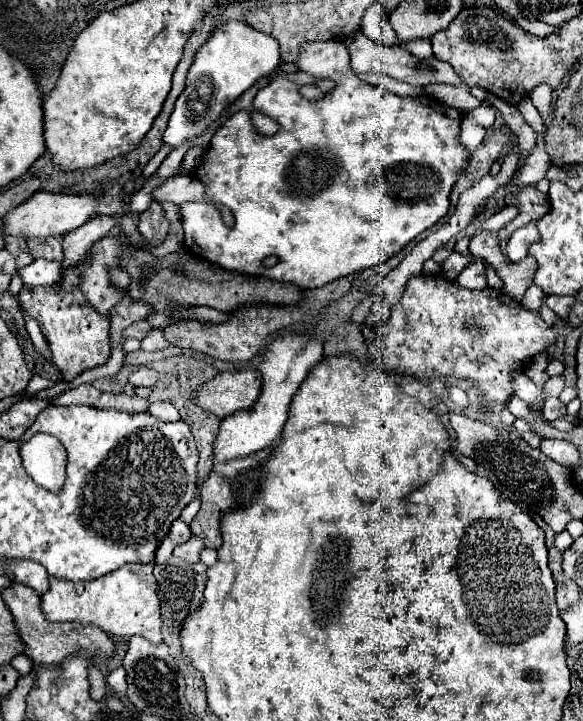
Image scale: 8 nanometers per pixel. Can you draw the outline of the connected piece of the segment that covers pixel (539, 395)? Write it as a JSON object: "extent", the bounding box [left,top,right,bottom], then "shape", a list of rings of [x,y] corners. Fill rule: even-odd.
{"extent":[512,368,544,404],"shape":[[[522,368],[518,372],[514,372],[512,386],[514,386],[514,396],[518,396],[520,400],[524,400],[528,404],[544,398],[544,392],[522,372]]]}

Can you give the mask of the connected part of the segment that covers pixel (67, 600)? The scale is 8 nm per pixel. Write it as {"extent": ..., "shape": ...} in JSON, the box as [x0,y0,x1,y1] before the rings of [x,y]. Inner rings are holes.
{"extent":[42,564,160,644],"shape":[[[124,564],[122,568],[90,582],[70,582],[50,578],[50,590],[42,596],[42,612],[50,622],[80,622],[94,624],[106,634],[120,638],[144,636],[146,640],[160,644],[160,600],[156,594],[156,578],[152,564]]]}

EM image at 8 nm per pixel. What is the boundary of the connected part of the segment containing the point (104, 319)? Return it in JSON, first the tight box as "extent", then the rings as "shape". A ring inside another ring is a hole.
{"extent":[18,268,110,380],"shape":[[[68,268],[68,270],[64,270],[64,276],[62,276],[62,284],[60,286],[56,286],[56,288],[34,288],[32,292],[28,292],[24,288],[20,292],[20,296],[18,296],[20,298],[20,304],[22,304],[22,310],[26,314],[30,314],[40,324],[40,330],[42,330],[48,346],[50,346],[52,360],[62,370],[64,380],[72,380],[74,376],[82,374],[84,370],[102,366],[110,358],[110,336],[108,336],[110,334],[110,318],[108,316],[102,316],[100,312],[96,312],[90,306],[90,302],[86,300],[86,296],[78,288],[78,280],[80,280],[80,274],[74,268]]]}

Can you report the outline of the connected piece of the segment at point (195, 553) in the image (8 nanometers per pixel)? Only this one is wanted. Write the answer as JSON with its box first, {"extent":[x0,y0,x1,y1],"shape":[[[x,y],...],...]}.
{"extent":[174,536,204,564],"shape":[[[192,536],[186,544],[174,548],[174,556],[180,560],[186,560],[186,562],[190,562],[190,564],[195,564],[200,560],[198,556],[200,556],[202,548],[204,548],[204,542],[202,542],[200,538]]]}

